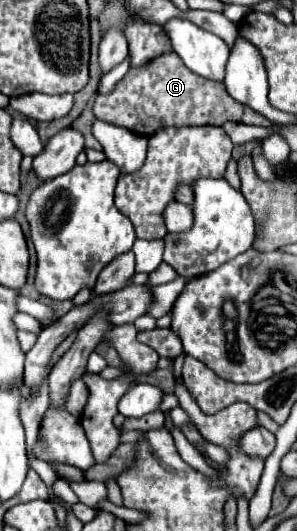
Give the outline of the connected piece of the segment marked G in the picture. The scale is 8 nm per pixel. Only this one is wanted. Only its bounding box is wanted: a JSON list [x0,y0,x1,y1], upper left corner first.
[93,52,273,136]

